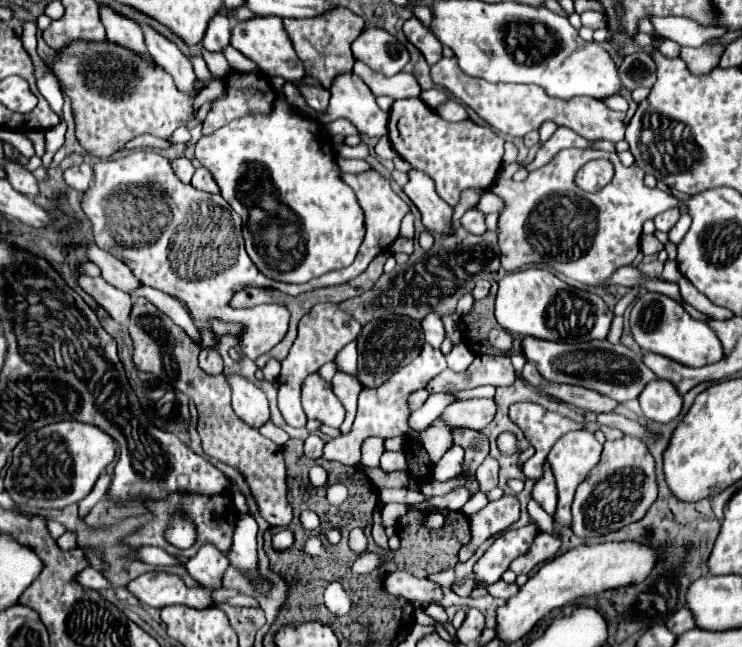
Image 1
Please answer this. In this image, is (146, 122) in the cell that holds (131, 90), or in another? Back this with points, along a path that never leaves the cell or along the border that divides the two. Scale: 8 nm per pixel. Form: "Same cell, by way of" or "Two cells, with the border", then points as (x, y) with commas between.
Same cell, by way of (149, 119)

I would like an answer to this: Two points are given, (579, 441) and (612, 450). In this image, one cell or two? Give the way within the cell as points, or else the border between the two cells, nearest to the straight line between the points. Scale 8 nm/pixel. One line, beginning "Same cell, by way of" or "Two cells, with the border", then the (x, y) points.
Two cells, with the border (572, 522), (572, 504), (577, 487), (590, 475), (591, 469), (599, 463), (603, 450), (602, 445)

